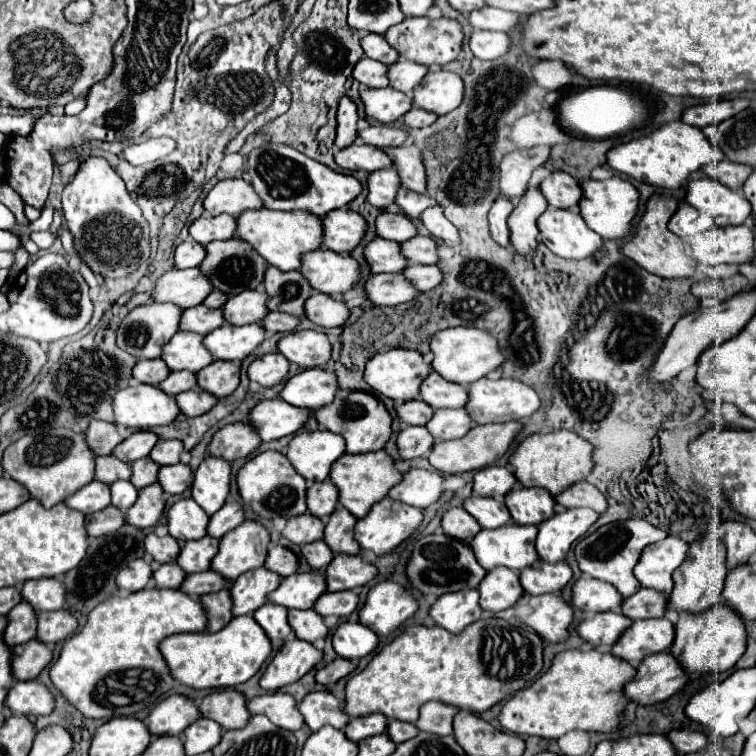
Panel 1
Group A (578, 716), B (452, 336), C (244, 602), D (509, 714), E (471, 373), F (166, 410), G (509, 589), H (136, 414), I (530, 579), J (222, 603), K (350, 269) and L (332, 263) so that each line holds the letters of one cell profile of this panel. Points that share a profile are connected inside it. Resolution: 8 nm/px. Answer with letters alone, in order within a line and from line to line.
A D
B E
C
F H
G
I
J
K L

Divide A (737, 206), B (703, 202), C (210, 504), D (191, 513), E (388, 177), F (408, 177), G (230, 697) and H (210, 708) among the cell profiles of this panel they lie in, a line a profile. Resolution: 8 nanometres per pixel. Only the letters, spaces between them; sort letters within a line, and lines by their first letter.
A B
C
D
E
F
G H

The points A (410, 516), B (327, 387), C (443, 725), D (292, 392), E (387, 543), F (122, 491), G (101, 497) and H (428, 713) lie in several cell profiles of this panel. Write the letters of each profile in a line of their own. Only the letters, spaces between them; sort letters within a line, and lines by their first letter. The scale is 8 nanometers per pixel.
A E
B D
C H
F
G

